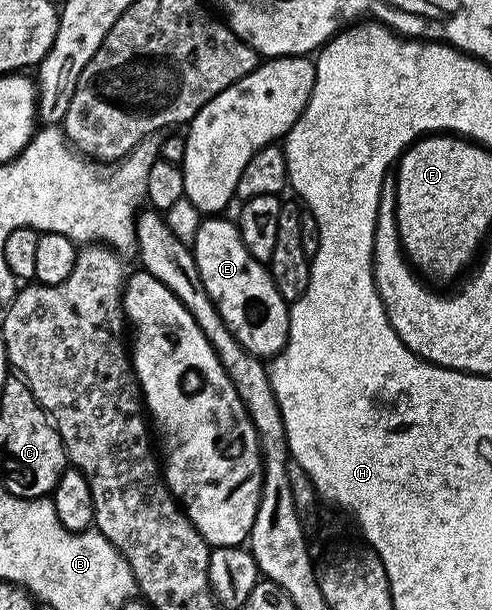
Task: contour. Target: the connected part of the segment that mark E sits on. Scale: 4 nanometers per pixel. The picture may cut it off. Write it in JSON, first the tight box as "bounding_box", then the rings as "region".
{"bounding_box":[190,214,289,358],"region":[[[212,214],[201,219],[198,234],[190,246],[202,284],[222,322],[242,347],[259,358],[277,356],[288,340],[289,301],[278,294],[278,286],[274,286],[267,267],[246,250],[239,227],[224,218],[223,215]]]}

